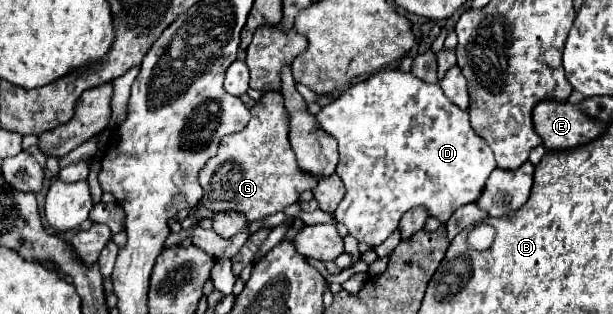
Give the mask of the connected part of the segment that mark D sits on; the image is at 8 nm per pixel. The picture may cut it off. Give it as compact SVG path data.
M385 68L353 84L315 114L315 126L333 136L339 144L337 174L343 180L346 194L337 207L335 218L347 226L351 236L371 248L383 244L397 230L401 216L415 206L423 206L429 216L445 224L457 208L477 202L489 174L497 168L491 148L471 128L469 114L453 104L439 84L427 84L411 72L397 68Z

